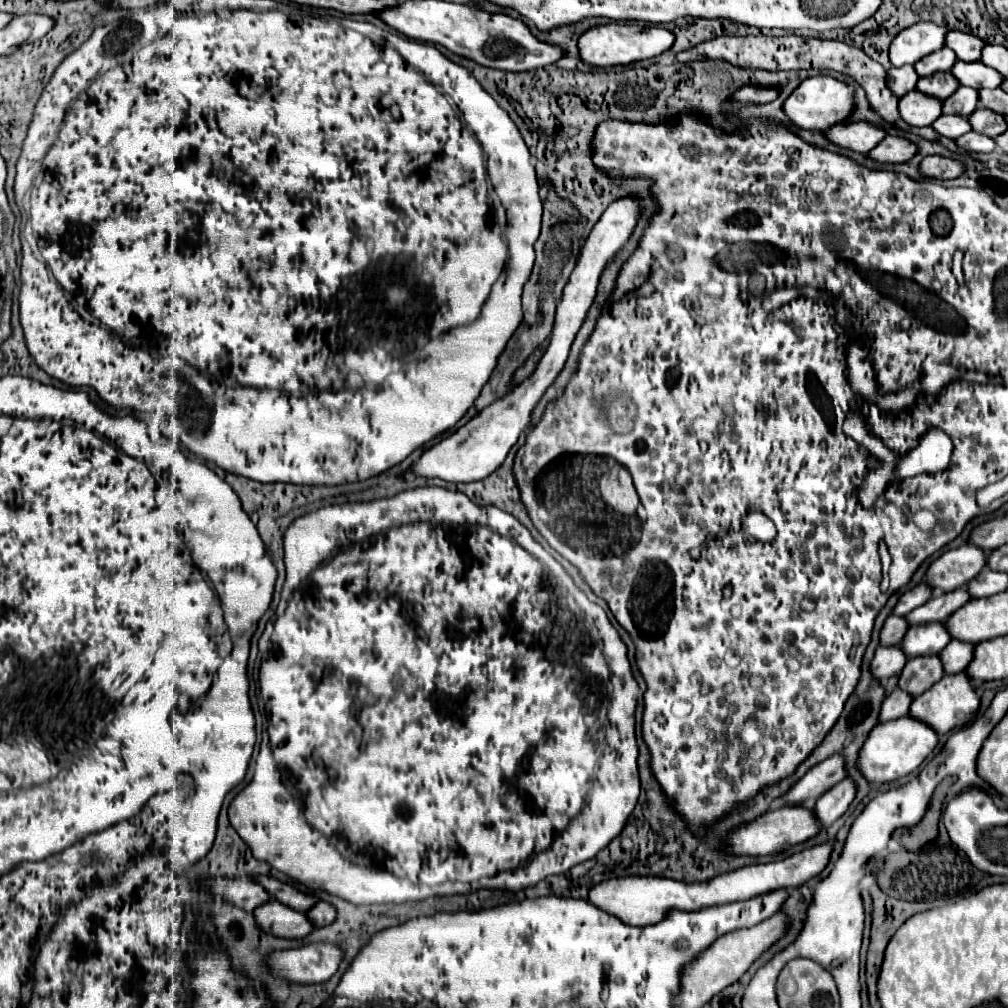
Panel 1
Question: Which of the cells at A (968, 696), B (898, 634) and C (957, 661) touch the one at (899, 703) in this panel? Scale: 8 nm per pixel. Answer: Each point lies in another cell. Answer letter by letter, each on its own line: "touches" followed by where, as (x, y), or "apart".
A: touches (910, 705)
B: apart
C: apart

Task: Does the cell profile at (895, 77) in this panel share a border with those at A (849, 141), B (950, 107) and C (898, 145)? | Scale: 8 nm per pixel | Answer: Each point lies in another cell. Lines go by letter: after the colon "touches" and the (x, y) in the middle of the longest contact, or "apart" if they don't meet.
A: apart
B: apart
C: apart

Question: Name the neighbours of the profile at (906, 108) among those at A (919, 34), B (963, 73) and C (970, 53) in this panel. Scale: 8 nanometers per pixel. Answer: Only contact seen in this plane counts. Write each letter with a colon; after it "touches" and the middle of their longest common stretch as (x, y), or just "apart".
A: apart
B: apart
C: apart

